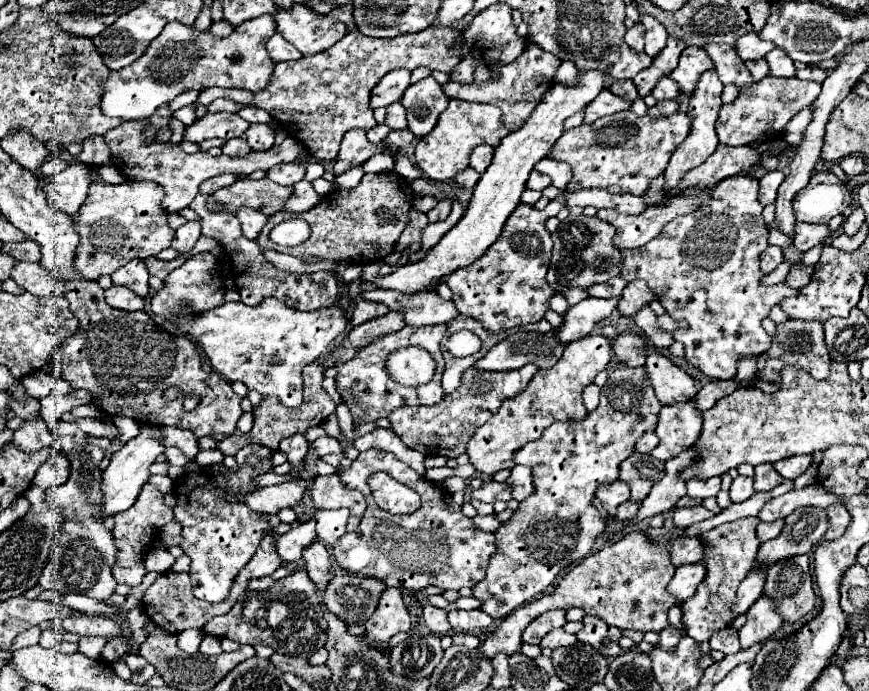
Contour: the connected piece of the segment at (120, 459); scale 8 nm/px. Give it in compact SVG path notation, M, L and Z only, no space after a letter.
M144 424L144 426L140 426L140 434L136 438L132 438L130 442L124 444L124 448L114 452L114 456L110 460L110 466L102 472L102 484L100 484L100 488L104 492L104 502L102 502L102 512L100 512L102 518L104 516L114 516L118 512L124 512L136 502L142 486L150 478L150 470L148 468L166 450L166 446L162 444L162 438L164 438L162 426Z

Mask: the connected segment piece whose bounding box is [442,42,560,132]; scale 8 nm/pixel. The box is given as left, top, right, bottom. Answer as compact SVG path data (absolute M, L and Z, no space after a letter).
M528 42L526 48L522 50L520 58L502 64L502 62L490 62L488 68L496 74L500 74L496 80L488 80L488 82L472 82L472 84L460 84L460 82L448 82L442 86L444 94L448 98L460 98L460 100L470 100L470 102L486 102L486 104L496 104L502 110L502 124L516 132L520 126L526 124L526 120L530 118L532 110L538 106L538 102L542 100L544 93L549 90L553 83L554 74L556 74L556 64L560 64L560 60L550 54L544 52L538 44Z

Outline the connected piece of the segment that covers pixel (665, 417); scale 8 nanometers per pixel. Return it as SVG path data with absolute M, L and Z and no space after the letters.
M696 400L676 402L672 406L662 406L658 414L656 434L660 438L660 446L654 450L654 458L670 460L680 452L688 450L700 430L702 430L702 412L696 408Z

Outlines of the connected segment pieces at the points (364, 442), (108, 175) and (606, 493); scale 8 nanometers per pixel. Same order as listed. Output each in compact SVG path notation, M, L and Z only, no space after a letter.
M376 428L370 434L364 434L360 438L354 440L354 448L356 450L370 450L370 448L378 448L384 452L392 452L394 456L398 456L398 460L408 462L408 466L412 466L420 476L424 476L424 454L410 450L392 430L384 430L384 428Z
M110 162L100 166L100 176L102 176L106 182L110 182L110 184L120 184L120 182L124 182L124 178L120 176L120 170L116 170L116 166L112 166Z
M612 482L612 484L604 484L600 486L600 490L596 490L596 498L600 500L602 508L610 514L610 516L616 516L616 508L626 502L630 496L630 490L628 490L628 484L624 482Z

